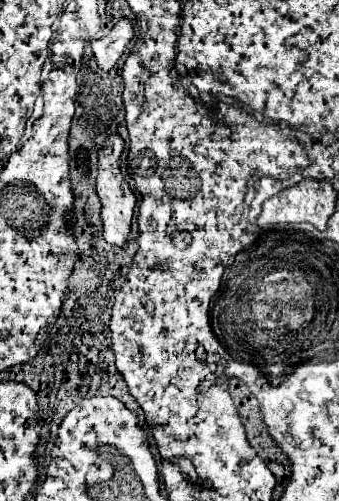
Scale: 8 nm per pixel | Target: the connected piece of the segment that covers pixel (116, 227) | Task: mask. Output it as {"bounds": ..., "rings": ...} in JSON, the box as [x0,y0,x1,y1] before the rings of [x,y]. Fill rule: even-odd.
{"bounds":[97,135,135,245],"rings":[[[119,135],[107,137],[105,145],[99,153],[99,167],[97,167],[97,195],[101,199],[101,221],[103,221],[103,237],[111,245],[123,245],[129,231],[131,231],[131,219],[135,209],[135,195],[129,189],[129,183],[123,179],[119,171],[119,155],[123,151],[123,139]]]}

